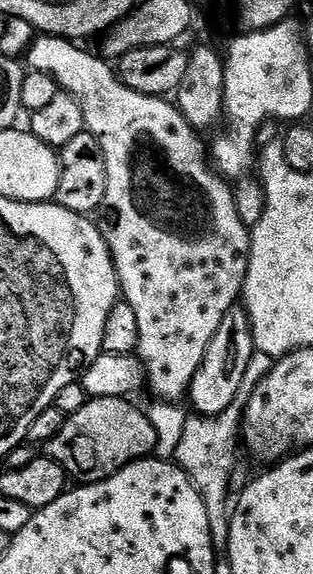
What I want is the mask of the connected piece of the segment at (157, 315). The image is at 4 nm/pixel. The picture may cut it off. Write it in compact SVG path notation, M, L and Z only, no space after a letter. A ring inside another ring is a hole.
M38 34L27 52L28 66L34 67L37 71L42 71L45 75L50 75L56 86L66 95L73 95L77 98L77 103L83 109L85 118L85 129L89 131L103 145L103 157L107 157L107 193L105 194L105 205L103 216L105 220L100 220L101 235L109 242L109 249L113 253L118 272L123 284L123 299L135 309L135 317L139 317L139 345L136 354L139 356L142 365L145 367L148 390L153 390L157 394L156 398L161 401L181 401L189 394L192 379L196 371L201 366L205 351L211 345L212 338L215 337L216 330L219 329L220 322L225 314L232 312L235 305L233 302L240 300L243 295L245 285L245 274L249 268L249 237L251 229L239 217L237 208L237 197L232 187L215 170L210 152L207 150L207 143L200 139L198 128L192 127L185 119L185 114L180 107L174 105L168 98L156 95L144 95L143 92L136 92L135 89L128 88L121 82L115 74L114 64L104 63L97 55L92 55L89 51L84 51L84 46L78 45L74 40L61 39L58 35Z

